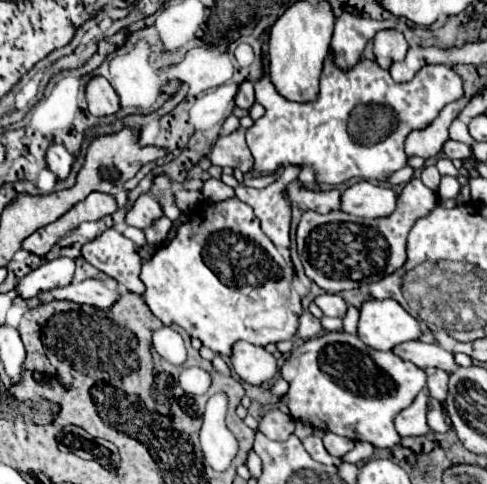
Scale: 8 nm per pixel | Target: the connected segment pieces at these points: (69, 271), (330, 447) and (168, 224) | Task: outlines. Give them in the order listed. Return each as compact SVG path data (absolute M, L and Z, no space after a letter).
M60 257L54 261L48 261L44 265L40 265L38 269L34 269L32 273L28 273L16 287L14 293L24 299L40 299L38 295L42 291L50 291L56 287L64 287L72 281L74 277L74 261L68 257Z
M326 433L324 435L324 447L330 455L334 457L344 457L348 451L354 449L354 441L348 439L348 437L340 437L340 435L334 435L334 433Z
M162 217L152 227L148 227L144 233L146 233L146 239L148 239L150 245L162 245L168 239L170 229L172 229L172 221Z

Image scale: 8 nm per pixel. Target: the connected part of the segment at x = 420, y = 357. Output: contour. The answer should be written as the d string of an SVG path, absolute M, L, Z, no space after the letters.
M408 341L408 343L402 343L402 345L394 347L394 353L400 359L412 361L420 369L438 367L438 369L446 371L448 375L458 369L458 363L454 361L454 355L450 351L444 351L440 345L428 345L428 343L422 343L422 341Z

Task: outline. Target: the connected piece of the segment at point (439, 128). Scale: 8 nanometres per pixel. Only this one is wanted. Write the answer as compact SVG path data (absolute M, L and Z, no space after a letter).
M462 97L442 109L442 113L424 129L424 131L412 131L406 139L406 155L408 157L424 157L430 159L440 153L442 145L448 141L448 127L456 119L456 115L468 105L468 99Z

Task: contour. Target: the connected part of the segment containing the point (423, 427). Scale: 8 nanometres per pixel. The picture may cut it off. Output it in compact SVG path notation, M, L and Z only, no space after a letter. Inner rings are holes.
M420 391L418 397L414 399L414 403L396 417L396 431L398 431L402 437L428 435L428 433L430 433L430 427L428 427L428 423L426 423L426 415L428 415L430 405L432 405L430 393Z

